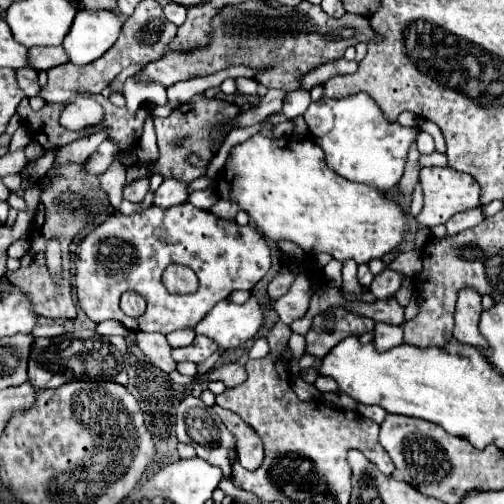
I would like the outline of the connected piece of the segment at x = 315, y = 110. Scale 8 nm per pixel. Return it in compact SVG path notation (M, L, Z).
M364 91L354 93L352 97L326 97L314 101L306 109L304 119L310 127L314 143L324 151L330 169L350 181L370 185L380 193L388 193L398 185L404 175L408 151L420 135L418 127L406 127L398 121L388 121L378 103L372 101L372 97Z

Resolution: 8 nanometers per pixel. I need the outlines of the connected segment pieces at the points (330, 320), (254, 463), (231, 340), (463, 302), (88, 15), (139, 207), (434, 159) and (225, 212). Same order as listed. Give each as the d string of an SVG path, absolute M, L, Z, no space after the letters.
M340 307L320 313L306 333L306 353L322 359L346 337L358 337L374 329L374 321L344 311Z
M214 405L212 409L214 413L220 415L224 425L236 435L236 451L238 451L240 465L244 465L244 469L256 469L264 457L264 449L258 433L248 423L244 425L244 421L230 409L224 409L218 405Z
M250 297L242 305L224 299L194 327L194 331L212 337L222 349L236 349L240 343L252 339L260 325L262 309L256 297Z
M464 287L458 293L458 303L456 303L456 311L454 314L454 330L453 337L458 341L464 341L468 345L486 349L486 341L482 341L484 337L478 331L478 319L482 313L482 297L476 289L472 287Z
M78 11L64 37L64 51L74 65L88 65L102 57L118 39L122 19L112 11Z
M152 191L148 193L148 197L146 197L142 203L128 203L128 201L124 201L122 207L120 207L120 213L124 213L124 215L142 213L142 211L146 211L150 205L152 205Z
M434 151L434 153L430 153L430 155L422 155L422 157L420 157L420 163L422 163L422 167L428 167L428 165L436 165L436 167L448 165L448 155Z
M216 201L210 211L212 211L214 215L222 217L222 219L235 219L234 217L236 217L238 213L236 205L232 205L230 201Z

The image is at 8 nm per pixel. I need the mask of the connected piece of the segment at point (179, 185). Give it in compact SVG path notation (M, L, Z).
M164 179L164 183L154 193L154 205L162 207L162 209L168 209L168 207L184 203L186 197L188 197L186 183L176 181L176 179Z

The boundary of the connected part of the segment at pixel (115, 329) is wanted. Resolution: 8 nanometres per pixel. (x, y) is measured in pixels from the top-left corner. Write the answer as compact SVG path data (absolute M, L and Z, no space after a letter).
M102 321L102 323L98 323L98 327L96 327L104 337L108 337L108 335L122 335L122 337L128 337L128 335L132 335L134 331L130 331L130 329L126 329L120 321Z

